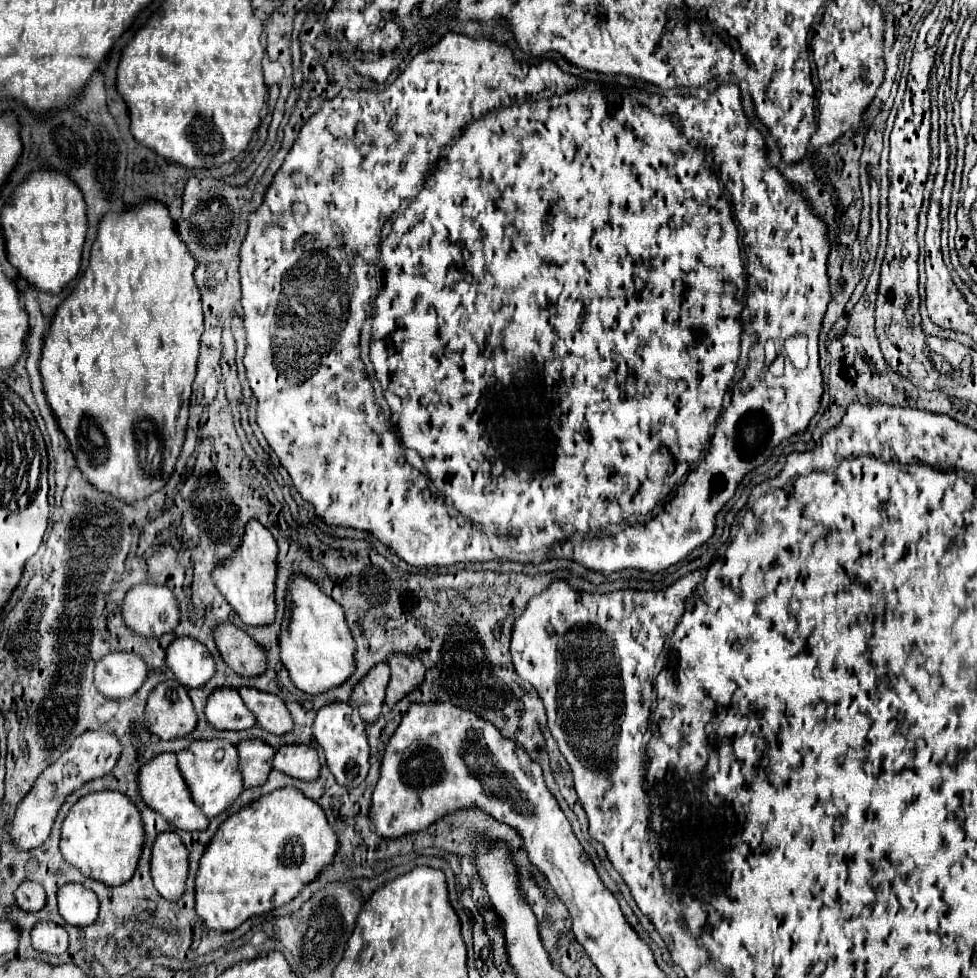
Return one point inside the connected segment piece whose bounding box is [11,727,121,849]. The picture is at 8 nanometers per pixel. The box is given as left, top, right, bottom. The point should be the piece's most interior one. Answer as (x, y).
(94, 754)

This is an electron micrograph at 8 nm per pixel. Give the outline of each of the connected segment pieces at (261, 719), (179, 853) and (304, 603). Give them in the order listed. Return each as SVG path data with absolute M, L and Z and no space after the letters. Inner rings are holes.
M249 687L239 689L239 693L245 705L255 713L259 727L275 735L283 735L293 729L293 717L281 697L259 689L249 689Z
M167 831L157 835L153 843L151 875L157 891L167 901L179 901L185 893L185 881L189 875L189 853L177 833Z
M301 573L291 579L289 597L293 601L293 619L289 629L281 631L279 645L281 661L289 669L291 681L311 695L343 685L355 673L355 641L341 605Z

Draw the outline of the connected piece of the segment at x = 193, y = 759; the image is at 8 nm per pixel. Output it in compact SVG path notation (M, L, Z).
M211 739L211 741L195 741L189 749L177 753L179 769L183 779L191 789L191 797L195 805L203 809L207 817L217 817L225 809L233 805L233 801L243 793L243 777L239 775L239 753L235 745L227 739Z

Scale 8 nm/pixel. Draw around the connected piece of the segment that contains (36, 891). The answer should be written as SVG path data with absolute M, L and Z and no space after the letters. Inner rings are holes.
M23 883L17 891L15 891L15 897L17 897L17 903L23 911L41 911L47 903L47 893L43 889L43 885L39 883Z

